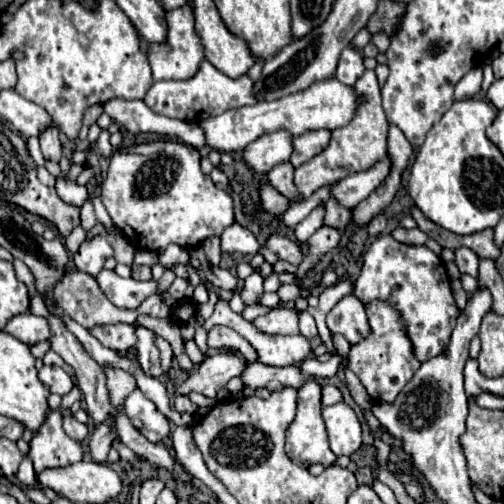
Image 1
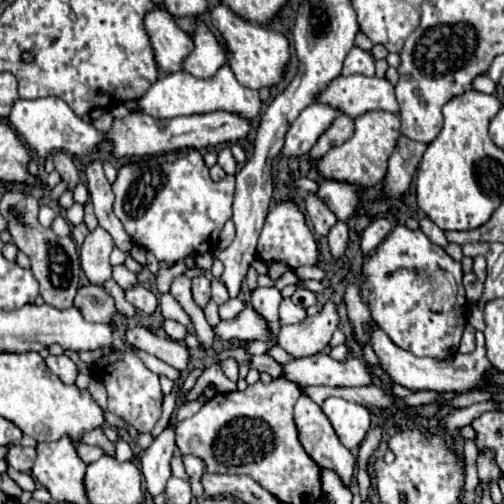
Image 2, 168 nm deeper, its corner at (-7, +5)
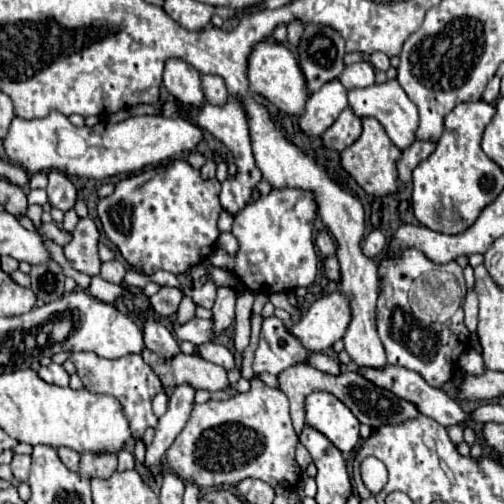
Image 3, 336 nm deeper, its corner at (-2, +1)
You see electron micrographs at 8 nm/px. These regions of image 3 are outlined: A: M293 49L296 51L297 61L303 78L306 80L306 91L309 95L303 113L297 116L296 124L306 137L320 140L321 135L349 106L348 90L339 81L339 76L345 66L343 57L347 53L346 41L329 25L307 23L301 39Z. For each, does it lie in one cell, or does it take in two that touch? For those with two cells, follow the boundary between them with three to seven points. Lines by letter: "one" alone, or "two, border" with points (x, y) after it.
A: two, border (338, 79), (334, 78), (326, 82), (309, 95)

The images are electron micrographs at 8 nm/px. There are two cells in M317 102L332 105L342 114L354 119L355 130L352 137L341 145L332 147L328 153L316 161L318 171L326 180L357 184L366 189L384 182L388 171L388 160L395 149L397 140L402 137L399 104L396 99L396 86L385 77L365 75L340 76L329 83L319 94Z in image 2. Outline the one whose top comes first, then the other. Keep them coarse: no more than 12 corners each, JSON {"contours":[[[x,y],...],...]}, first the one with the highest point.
{"contours":[[[384,76],[337,77],[317,102],[352,119],[368,111],[398,115],[396,86]],[[383,110],[354,119],[352,137],[316,161],[326,180],[384,182],[402,137]]]}

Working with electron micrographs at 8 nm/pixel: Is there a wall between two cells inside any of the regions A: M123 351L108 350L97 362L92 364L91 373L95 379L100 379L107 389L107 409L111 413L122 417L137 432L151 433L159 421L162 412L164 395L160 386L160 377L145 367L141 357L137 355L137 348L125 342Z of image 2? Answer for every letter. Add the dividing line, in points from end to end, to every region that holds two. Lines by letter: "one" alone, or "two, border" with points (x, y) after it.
A: one

